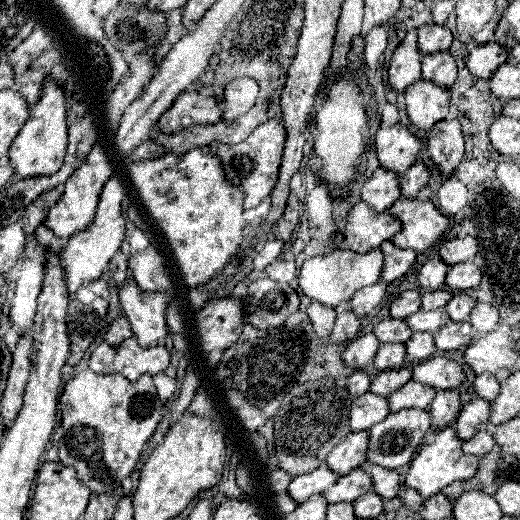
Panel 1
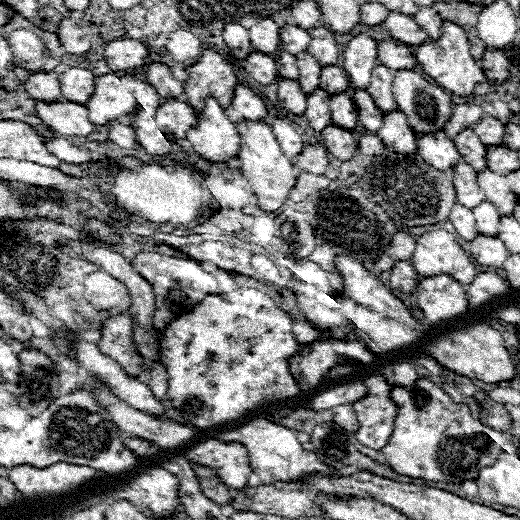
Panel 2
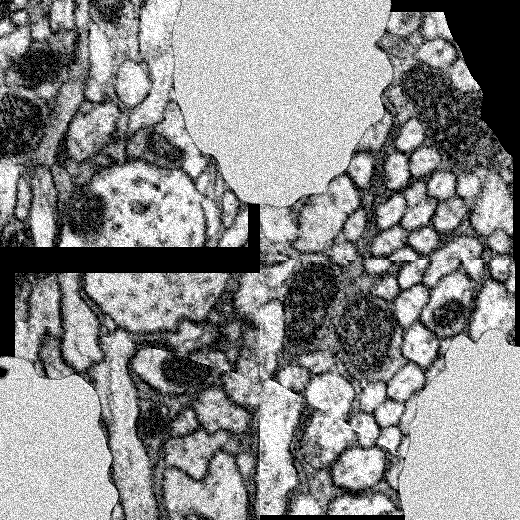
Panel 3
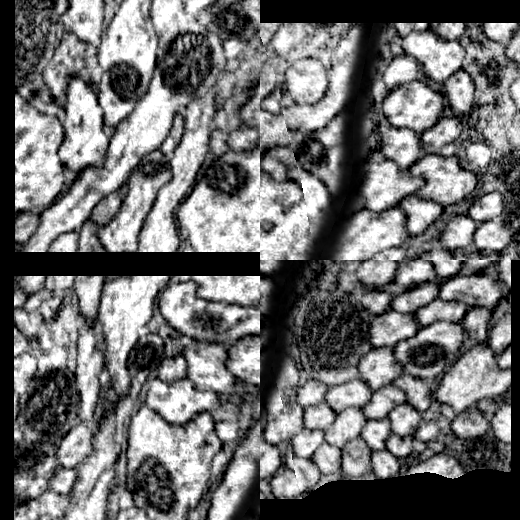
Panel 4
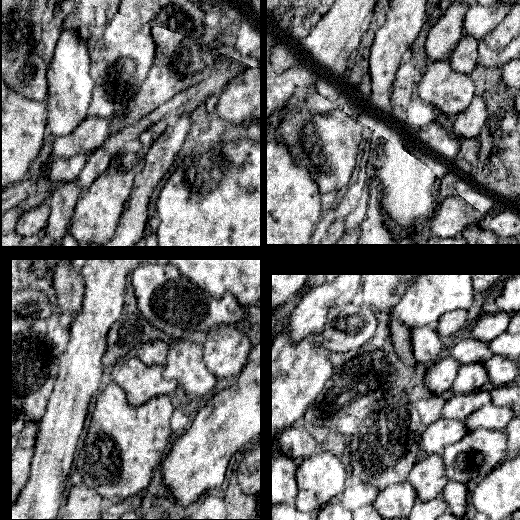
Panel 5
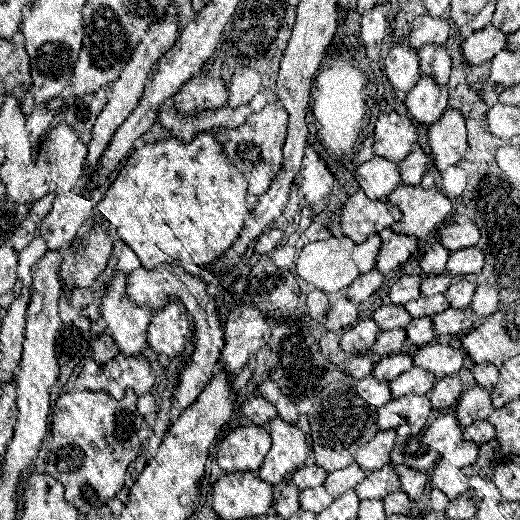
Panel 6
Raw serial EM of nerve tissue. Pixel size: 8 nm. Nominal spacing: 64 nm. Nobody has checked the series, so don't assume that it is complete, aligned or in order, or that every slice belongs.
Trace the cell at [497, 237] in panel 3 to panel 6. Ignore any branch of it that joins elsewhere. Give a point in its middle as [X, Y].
[486, 376]

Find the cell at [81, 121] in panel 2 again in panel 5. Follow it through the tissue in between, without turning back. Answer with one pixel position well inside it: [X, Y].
[446, 34]

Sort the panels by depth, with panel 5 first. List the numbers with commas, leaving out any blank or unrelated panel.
5, 3, 4, 2, 1, 6

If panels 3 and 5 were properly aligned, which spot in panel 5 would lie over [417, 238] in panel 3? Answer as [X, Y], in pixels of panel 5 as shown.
[493, 365]

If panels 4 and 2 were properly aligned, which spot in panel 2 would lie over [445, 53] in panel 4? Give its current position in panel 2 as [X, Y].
[103, 89]

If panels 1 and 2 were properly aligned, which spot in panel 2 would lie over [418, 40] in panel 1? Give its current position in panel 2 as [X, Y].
[53, 107]

